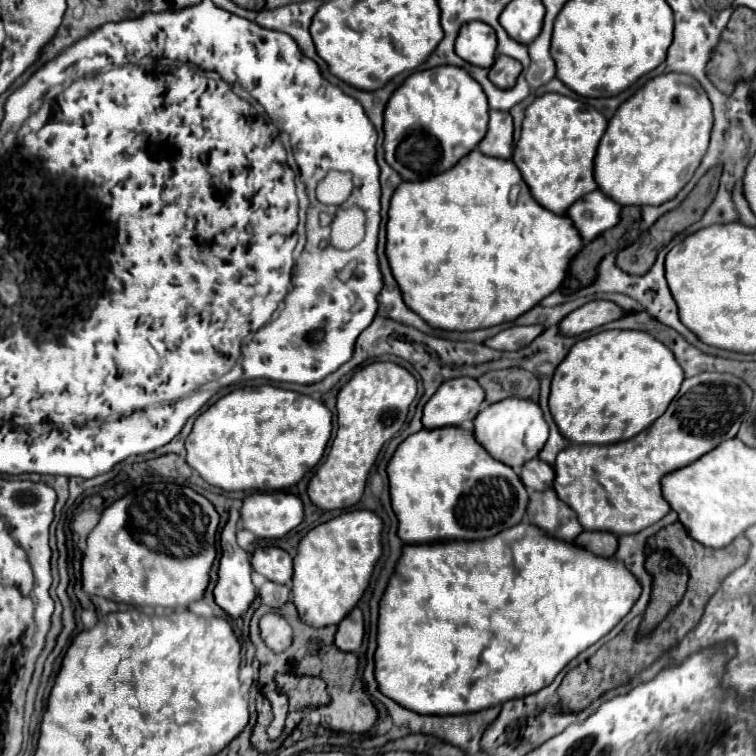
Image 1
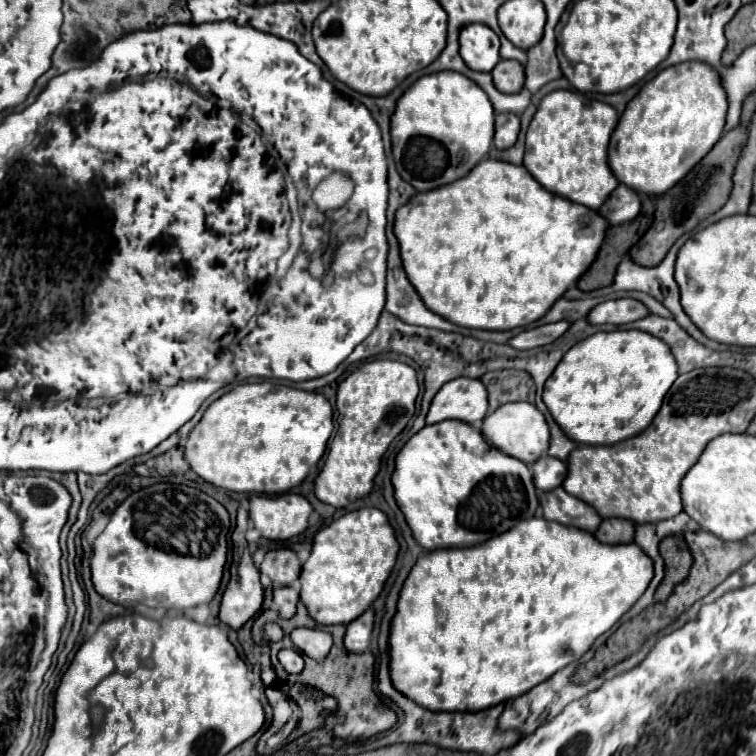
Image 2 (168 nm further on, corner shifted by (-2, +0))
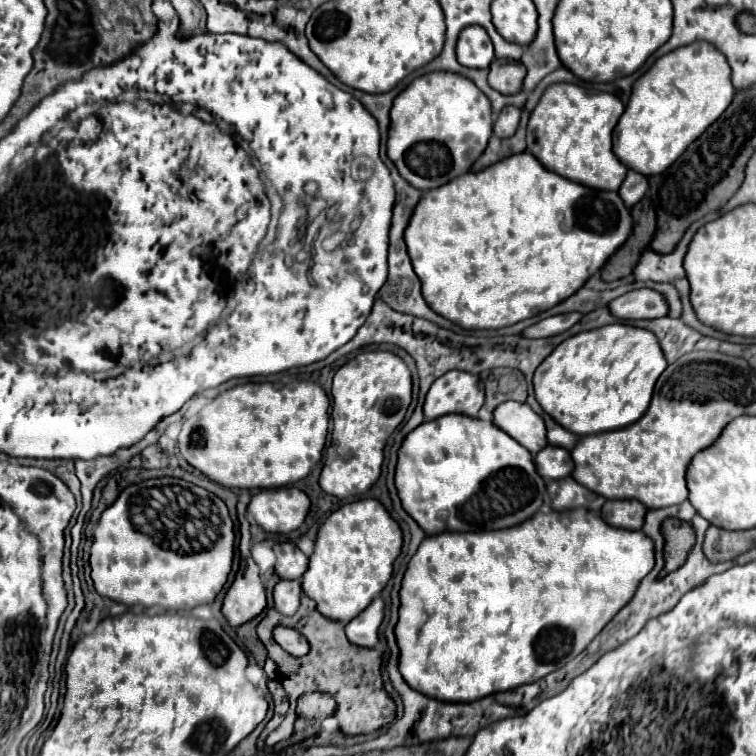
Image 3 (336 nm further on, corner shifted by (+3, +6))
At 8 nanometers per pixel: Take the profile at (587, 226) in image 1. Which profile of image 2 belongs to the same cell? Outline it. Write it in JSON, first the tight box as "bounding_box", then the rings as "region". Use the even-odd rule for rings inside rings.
{"bounding_box":[599,185,641,225],"region":[[[619,185],[615,193],[599,209],[599,213],[605,219],[609,219],[611,225],[619,225],[623,221],[635,219],[639,209],[641,209],[641,195],[627,185]]]}

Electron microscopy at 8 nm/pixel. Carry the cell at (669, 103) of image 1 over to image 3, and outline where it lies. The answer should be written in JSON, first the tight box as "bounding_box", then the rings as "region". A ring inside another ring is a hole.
{"bounding_box":[614,41,734,177],"region":[[[694,41],[662,55],[636,83],[614,133],[614,155],[646,177],[666,171],[686,147],[696,141],[734,99],[730,67],[714,45]]]}

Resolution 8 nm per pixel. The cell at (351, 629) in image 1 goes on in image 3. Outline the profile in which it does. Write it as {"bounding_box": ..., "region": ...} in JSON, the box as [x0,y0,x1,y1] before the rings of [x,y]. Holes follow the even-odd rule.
{"bounding_box":[346,597,384,647],"region":[[[376,597],[358,617],[346,625],[346,637],[358,647],[374,647],[378,643],[378,627],[384,617],[384,601]]]}

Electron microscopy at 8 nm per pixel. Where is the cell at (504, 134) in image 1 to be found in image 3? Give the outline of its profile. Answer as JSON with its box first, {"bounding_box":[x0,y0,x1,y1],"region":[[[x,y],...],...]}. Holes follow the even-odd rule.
{"bounding_box":[494,107,520,139],"region":[[[506,107],[500,111],[496,123],[494,123],[494,135],[504,139],[504,137],[512,137],[516,127],[520,121],[520,109],[518,107]]]}

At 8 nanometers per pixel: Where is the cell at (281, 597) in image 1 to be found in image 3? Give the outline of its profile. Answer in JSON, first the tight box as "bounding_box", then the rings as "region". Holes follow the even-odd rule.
{"bounding_box":[274,581,300,615],"region":[[[278,581],[274,587],[274,607],[282,615],[294,615],[300,605],[300,581]]]}

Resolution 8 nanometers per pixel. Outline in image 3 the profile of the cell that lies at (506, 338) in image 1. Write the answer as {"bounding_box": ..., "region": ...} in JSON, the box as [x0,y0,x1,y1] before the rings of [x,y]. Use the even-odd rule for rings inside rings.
{"bounding_box":[522,313,582,339],"region":[[[562,313],[562,315],[552,315],[546,317],[534,325],[530,325],[528,329],[522,331],[522,337],[530,337],[530,339],[538,339],[538,337],[552,337],[558,335],[566,329],[570,329],[578,319],[582,317],[582,313]]]}

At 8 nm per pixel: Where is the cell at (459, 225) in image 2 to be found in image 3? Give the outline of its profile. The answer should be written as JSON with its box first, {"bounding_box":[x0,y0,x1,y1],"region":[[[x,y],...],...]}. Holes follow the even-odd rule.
{"bounding_box":[404,151,632,329],"region":[[[524,151],[518,155],[510,155],[478,173],[466,173],[438,189],[424,191],[422,201],[418,201],[418,205],[414,207],[414,213],[410,217],[410,225],[406,227],[404,237],[406,237],[406,249],[412,259],[412,267],[418,275],[418,279],[422,281],[422,295],[426,297],[426,303],[438,315],[450,319],[452,323],[456,323],[464,329],[502,329],[502,327],[514,325],[522,319],[528,319],[540,311],[546,311],[546,309],[554,307],[556,303],[564,301],[566,297],[570,297],[572,293],[576,293],[584,285],[584,281],[590,277],[590,269],[592,269],[592,273],[600,271],[600,267],[606,263],[606,259],[628,239],[630,229],[632,229],[630,225],[632,225],[630,211],[624,207],[618,193],[588,189],[588,187],[568,181],[556,173],[550,173],[540,165],[538,159],[534,159],[534,155]]]}

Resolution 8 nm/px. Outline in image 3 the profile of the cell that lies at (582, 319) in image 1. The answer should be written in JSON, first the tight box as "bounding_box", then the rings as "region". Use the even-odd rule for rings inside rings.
{"bounding_box":[608,289,668,319],"region":[[[634,289],[608,303],[608,309],[618,319],[656,319],[668,313],[664,297],[652,289]]]}

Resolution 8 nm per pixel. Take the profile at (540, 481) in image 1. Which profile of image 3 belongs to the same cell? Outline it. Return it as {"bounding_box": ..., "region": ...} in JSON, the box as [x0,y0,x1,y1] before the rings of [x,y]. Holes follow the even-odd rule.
{"bounding_box":[536,445,574,479],"region":[[[546,445],[538,455],[536,455],[536,469],[538,475],[544,479],[558,479],[558,477],[568,477],[574,463],[570,457],[570,451],[554,445]]]}

